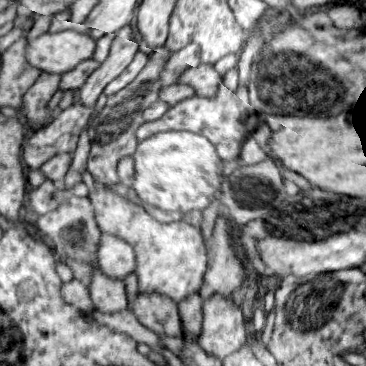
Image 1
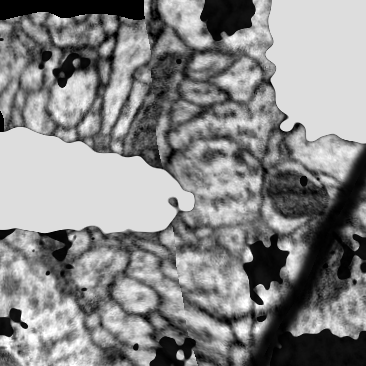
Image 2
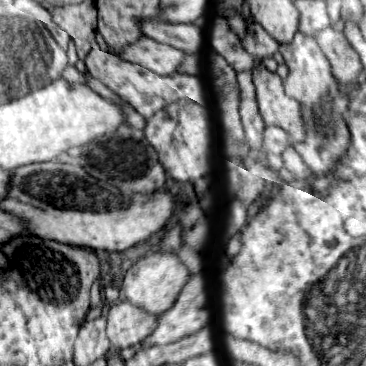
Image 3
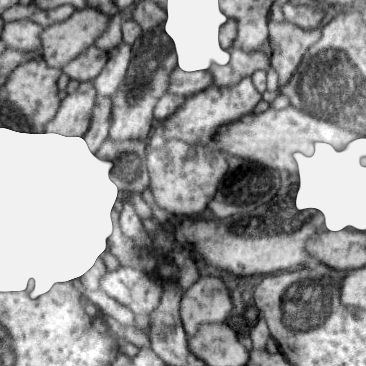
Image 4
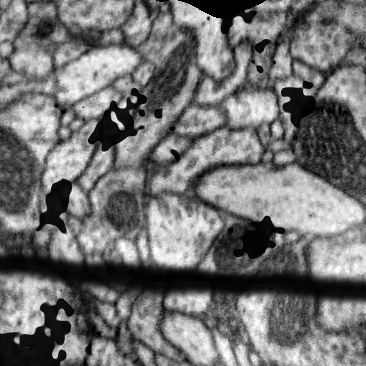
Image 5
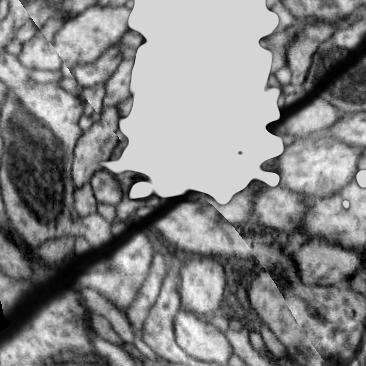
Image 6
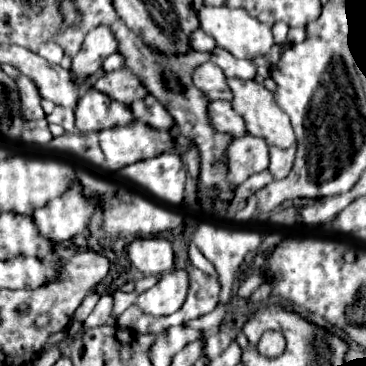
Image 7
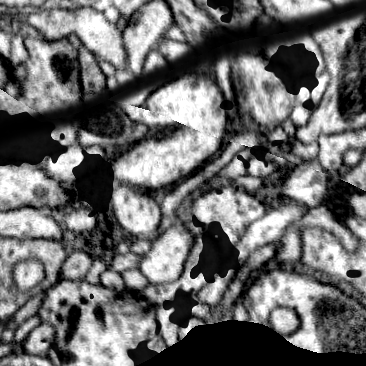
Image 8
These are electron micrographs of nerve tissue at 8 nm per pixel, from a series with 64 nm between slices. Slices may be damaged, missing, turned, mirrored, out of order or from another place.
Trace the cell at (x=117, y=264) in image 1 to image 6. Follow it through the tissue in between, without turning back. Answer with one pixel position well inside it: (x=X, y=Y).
(x=44, y=121)

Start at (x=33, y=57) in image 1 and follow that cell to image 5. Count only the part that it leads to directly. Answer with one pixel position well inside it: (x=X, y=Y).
(x=98, y=69)

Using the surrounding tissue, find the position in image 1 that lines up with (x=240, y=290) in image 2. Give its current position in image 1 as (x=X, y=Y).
(x=192, y=264)

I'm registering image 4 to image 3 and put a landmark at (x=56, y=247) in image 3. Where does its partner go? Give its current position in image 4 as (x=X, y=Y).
(x=300, y=273)

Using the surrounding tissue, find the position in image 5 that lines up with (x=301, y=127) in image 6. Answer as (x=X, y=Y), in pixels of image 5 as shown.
(x=318, y=221)

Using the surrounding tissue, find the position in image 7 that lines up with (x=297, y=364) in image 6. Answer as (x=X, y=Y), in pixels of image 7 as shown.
(x=66, y=331)

